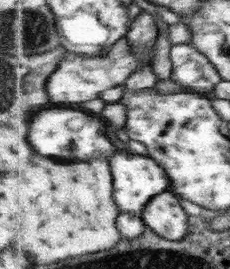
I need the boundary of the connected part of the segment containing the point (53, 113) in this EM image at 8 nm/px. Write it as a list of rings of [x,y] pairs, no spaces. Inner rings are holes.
[[[48,109],[38,113],[32,121],[30,121],[30,145],[36,149],[36,153],[46,155],[46,157],[58,157],[58,159],[78,159],[78,161],[86,161],[98,155],[106,155],[112,157],[116,151],[114,143],[106,137],[111,133],[106,133],[106,127],[102,121],[98,121],[99,117],[92,117],[84,111],[76,111],[76,109]]]

